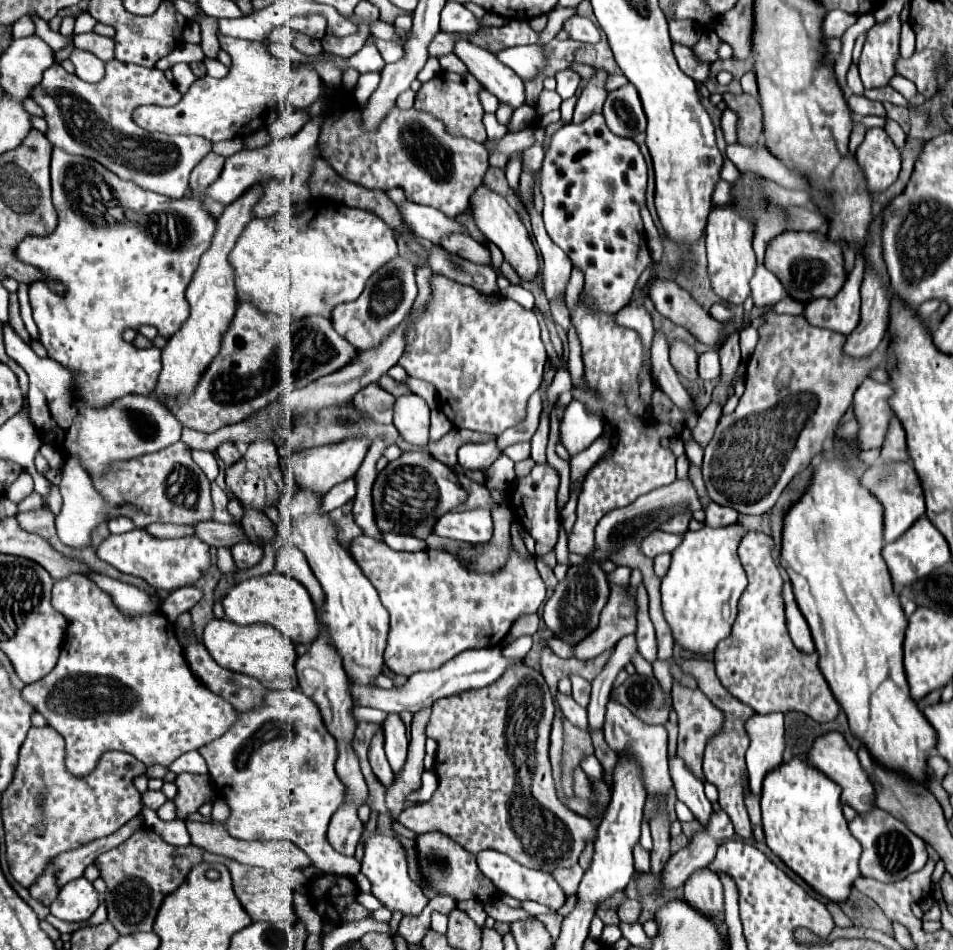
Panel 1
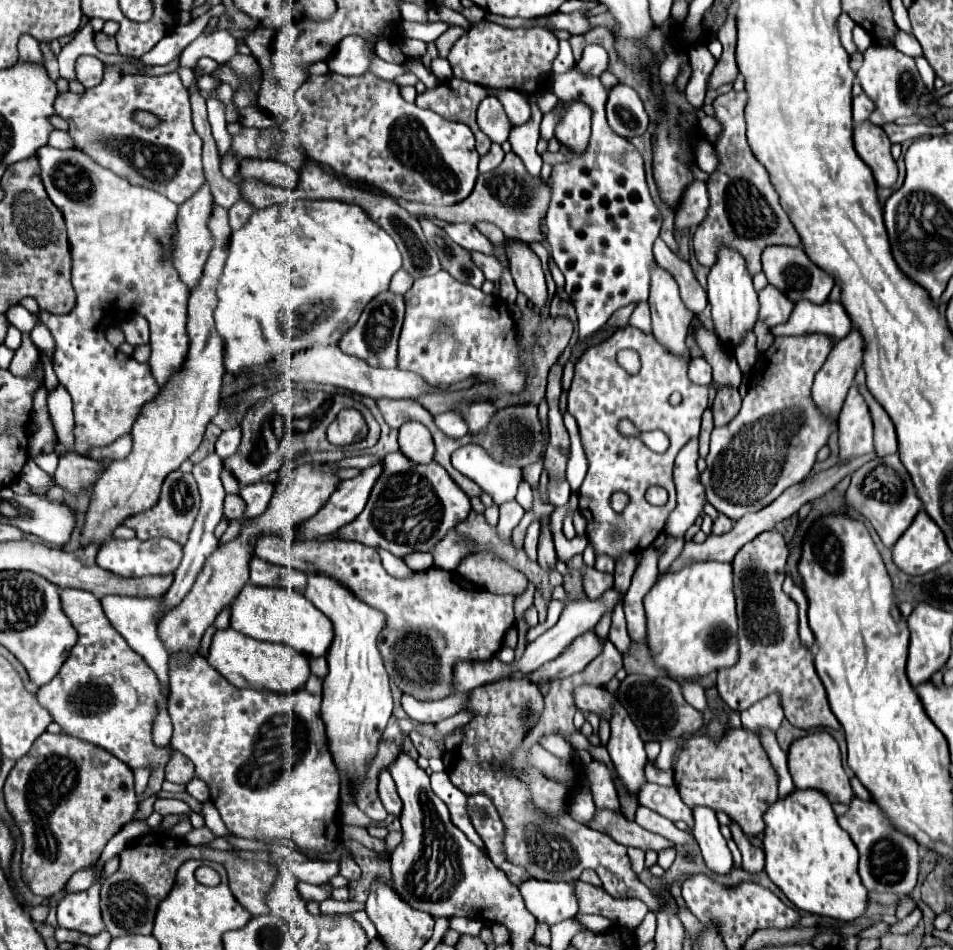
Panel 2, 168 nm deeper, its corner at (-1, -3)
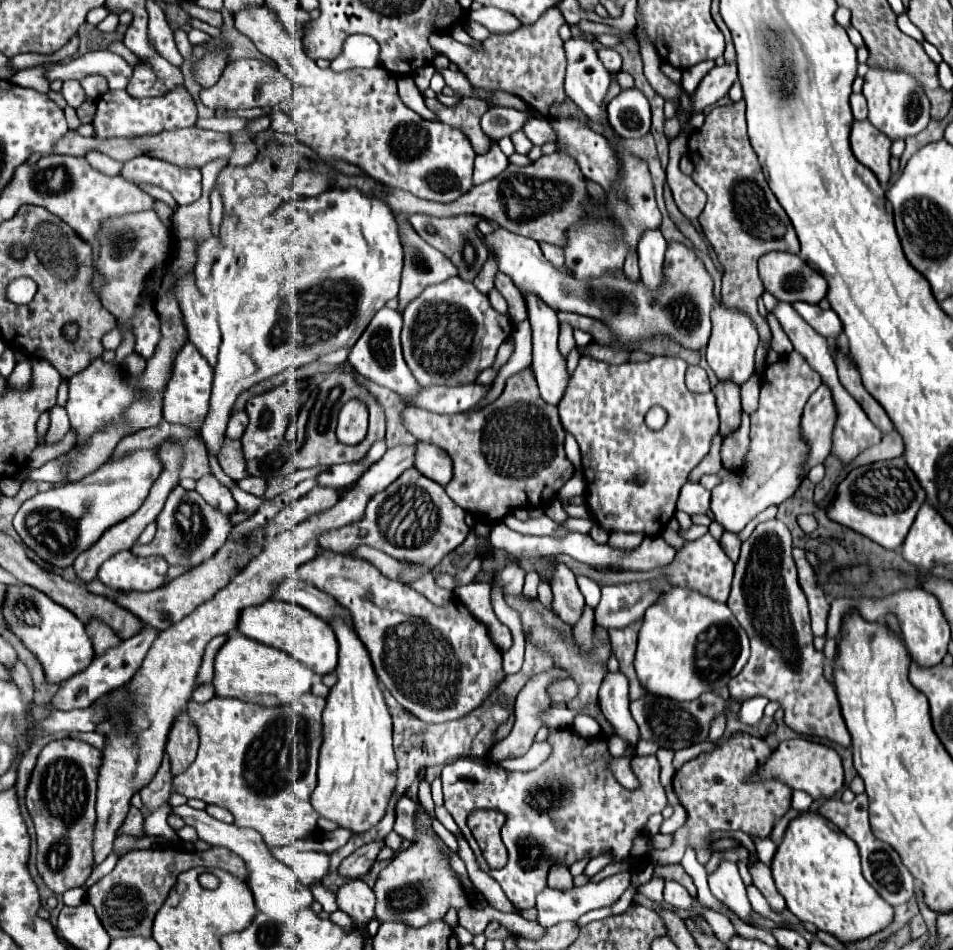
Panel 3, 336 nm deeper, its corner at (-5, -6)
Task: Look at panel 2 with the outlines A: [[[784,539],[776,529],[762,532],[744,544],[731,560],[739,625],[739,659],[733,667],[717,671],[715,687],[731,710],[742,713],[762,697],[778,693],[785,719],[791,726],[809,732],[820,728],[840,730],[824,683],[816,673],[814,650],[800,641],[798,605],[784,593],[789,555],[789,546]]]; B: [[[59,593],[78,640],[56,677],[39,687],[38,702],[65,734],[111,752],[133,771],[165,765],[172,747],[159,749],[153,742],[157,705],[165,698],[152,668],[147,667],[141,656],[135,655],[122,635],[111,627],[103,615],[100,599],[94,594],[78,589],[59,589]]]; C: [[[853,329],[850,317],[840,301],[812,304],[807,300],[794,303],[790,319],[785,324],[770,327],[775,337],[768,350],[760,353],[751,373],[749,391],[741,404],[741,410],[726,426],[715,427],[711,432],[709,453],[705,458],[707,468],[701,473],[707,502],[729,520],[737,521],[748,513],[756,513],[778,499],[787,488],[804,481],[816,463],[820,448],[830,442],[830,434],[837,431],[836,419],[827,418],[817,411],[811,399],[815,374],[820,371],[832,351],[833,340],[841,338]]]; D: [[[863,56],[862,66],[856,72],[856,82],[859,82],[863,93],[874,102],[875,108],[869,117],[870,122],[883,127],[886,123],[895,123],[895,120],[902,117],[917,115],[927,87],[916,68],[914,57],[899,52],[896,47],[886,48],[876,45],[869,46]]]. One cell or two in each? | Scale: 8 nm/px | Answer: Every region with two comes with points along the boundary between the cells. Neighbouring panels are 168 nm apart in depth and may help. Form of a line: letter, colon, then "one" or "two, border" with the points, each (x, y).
A: one
B: one
C: two, border (775, 337), (811, 334), (814, 332), (830, 336), (833, 339)
D: one

